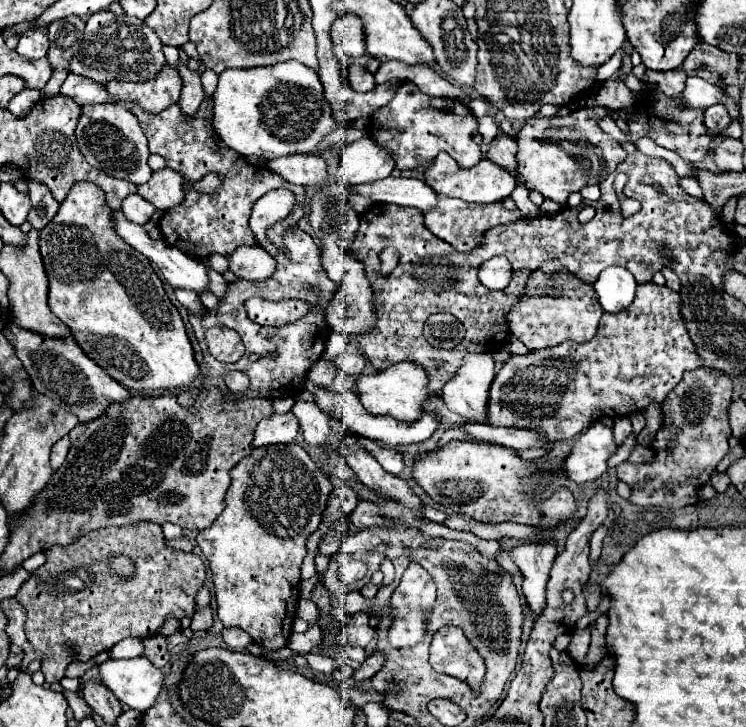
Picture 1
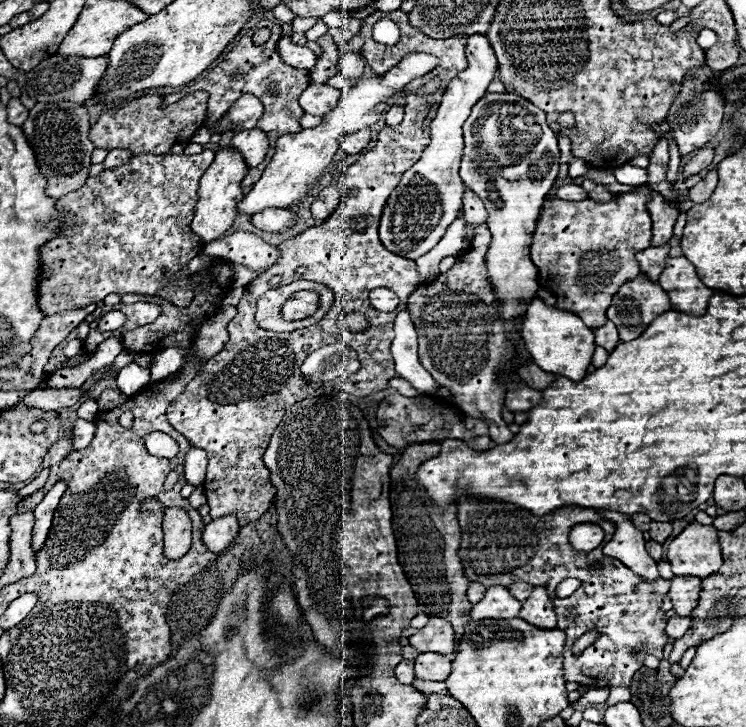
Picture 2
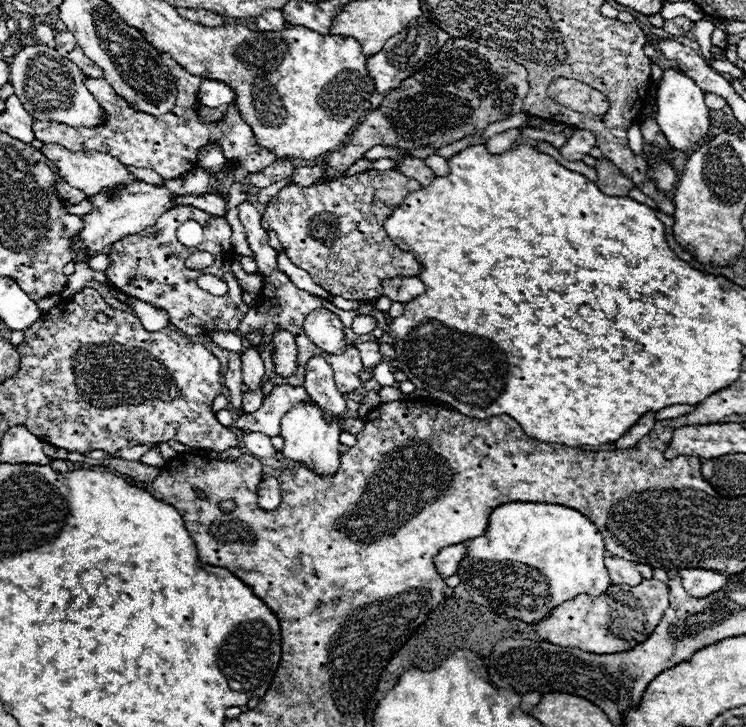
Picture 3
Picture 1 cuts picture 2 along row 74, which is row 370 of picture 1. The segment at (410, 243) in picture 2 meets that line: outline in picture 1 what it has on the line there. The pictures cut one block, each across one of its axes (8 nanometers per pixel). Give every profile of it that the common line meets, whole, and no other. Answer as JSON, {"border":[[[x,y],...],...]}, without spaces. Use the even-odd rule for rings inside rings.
{"border":[[[468,354],[462,366],[442,388],[446,406],[470,422],[484,422],[488,410],[488,388],[494,380],[494,360],[490,354]]]}

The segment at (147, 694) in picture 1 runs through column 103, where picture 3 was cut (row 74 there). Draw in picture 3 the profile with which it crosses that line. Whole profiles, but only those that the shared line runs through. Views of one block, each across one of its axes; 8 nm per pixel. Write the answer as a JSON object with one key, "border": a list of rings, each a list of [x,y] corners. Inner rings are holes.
{"border":[[[668,68],[664,70],[662,82],[658,86],[656,104],[658,104],[656,122],[660,130],[664,132],[666,140],[670,142],[670,146],[684,154],[694,152],[694,148],[698,148],[700,142],[704,142],[710,130],[710,114],[708,114],[710,110],[704,104],[704,92],[698,88],[698,84],[692,78]]]}

